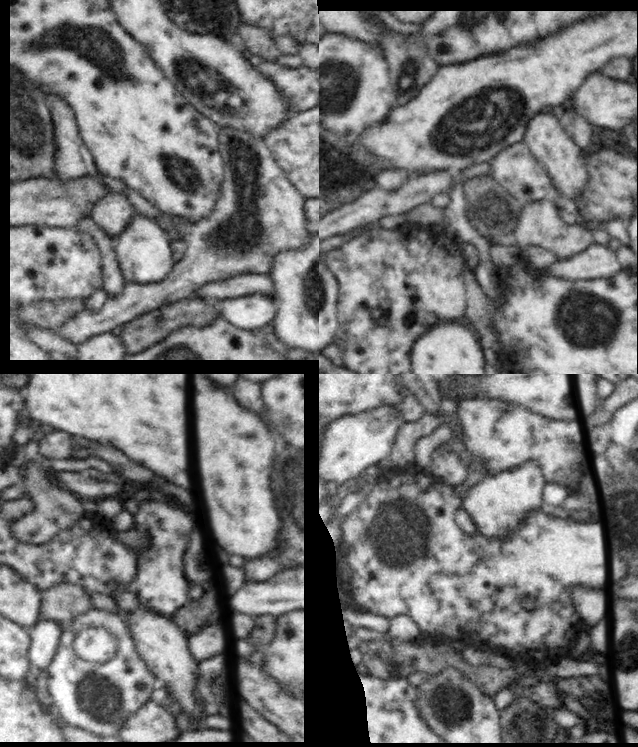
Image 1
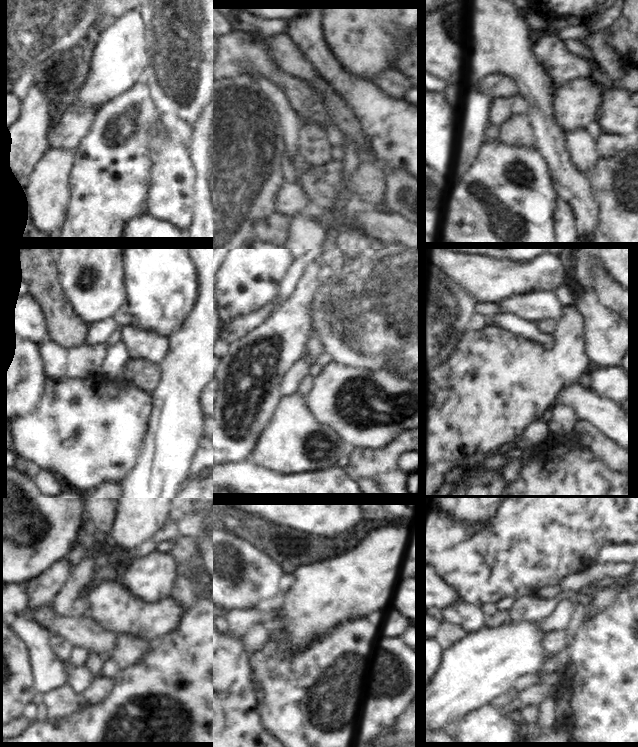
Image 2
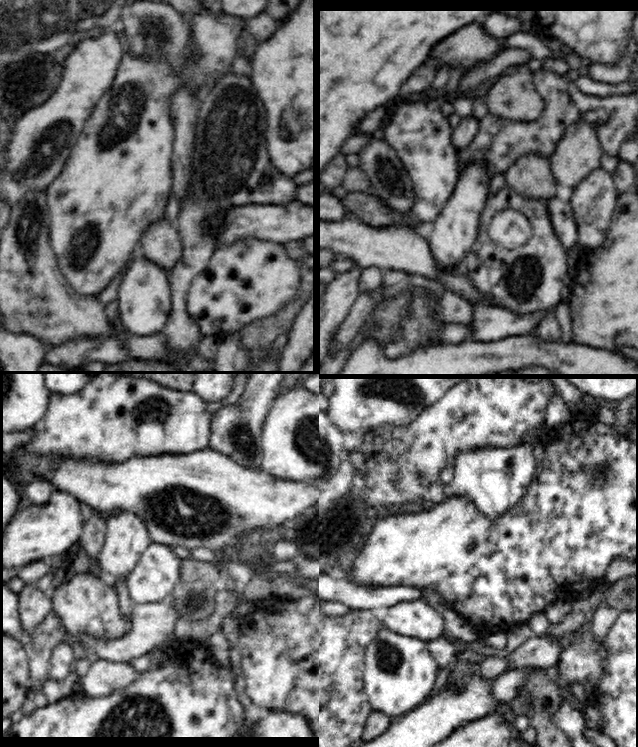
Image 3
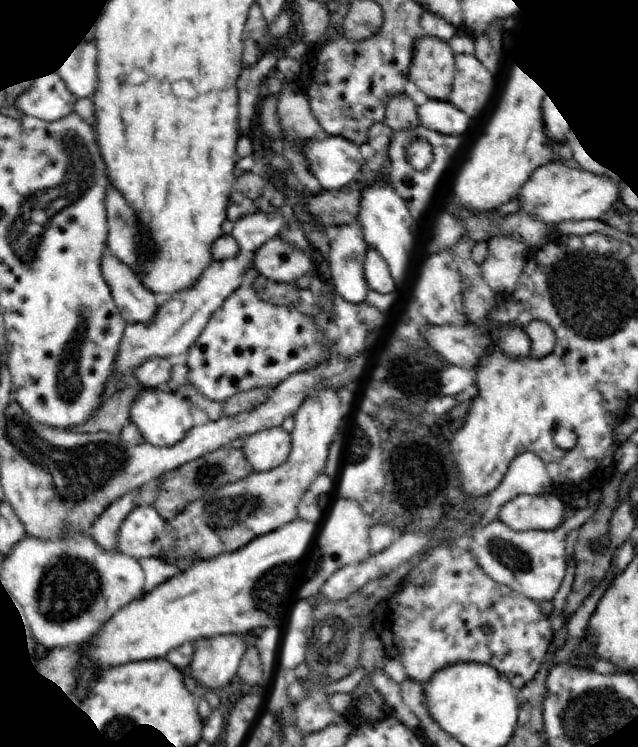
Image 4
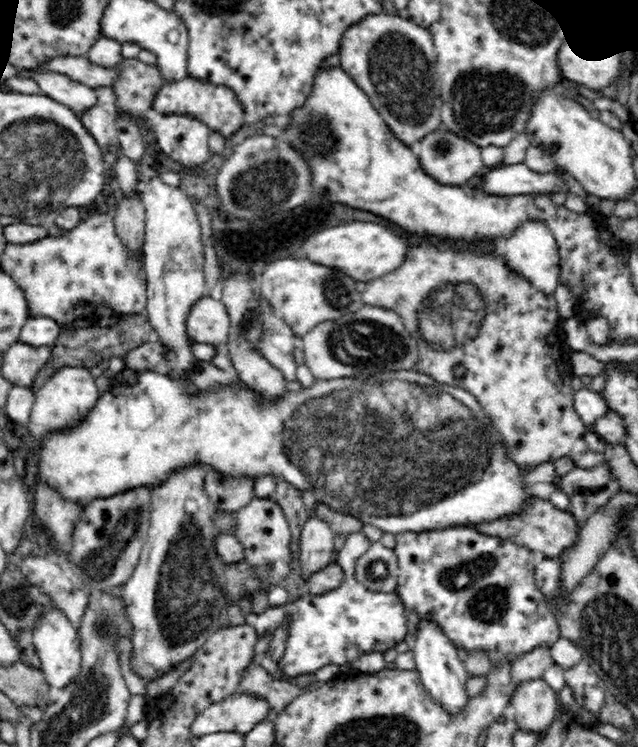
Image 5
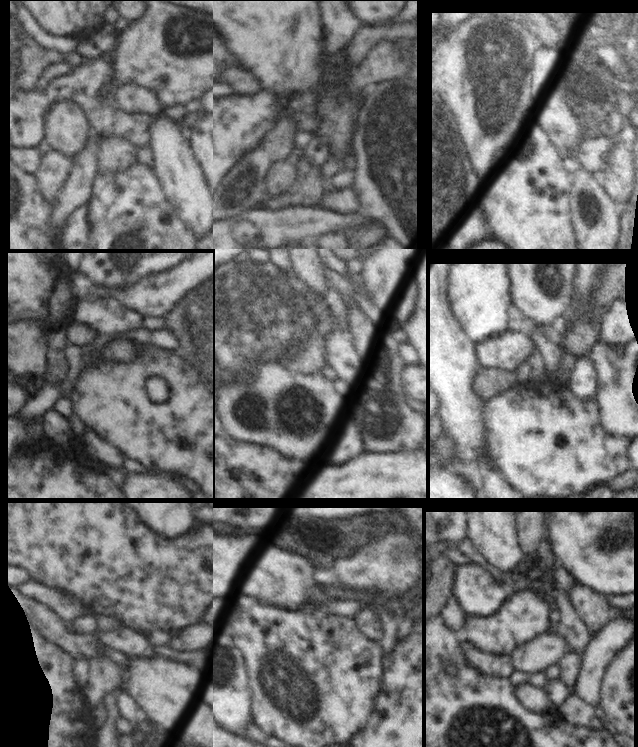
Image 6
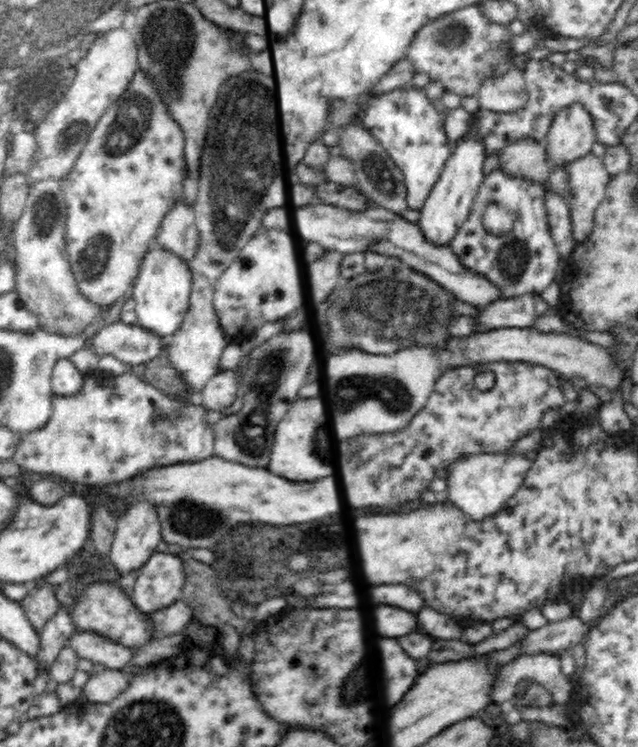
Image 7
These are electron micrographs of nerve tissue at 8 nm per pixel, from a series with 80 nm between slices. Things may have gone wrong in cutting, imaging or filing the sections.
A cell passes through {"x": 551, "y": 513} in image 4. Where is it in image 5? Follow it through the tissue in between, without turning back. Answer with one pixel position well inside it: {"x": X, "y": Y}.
{"x": 451, "y": 159}

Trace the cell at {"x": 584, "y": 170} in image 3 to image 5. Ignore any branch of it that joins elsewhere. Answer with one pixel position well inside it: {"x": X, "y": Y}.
{"x": 536, "y": 705}

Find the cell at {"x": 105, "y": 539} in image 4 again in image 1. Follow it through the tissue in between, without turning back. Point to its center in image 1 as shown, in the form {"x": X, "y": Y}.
{"x": 236, "y": 287}

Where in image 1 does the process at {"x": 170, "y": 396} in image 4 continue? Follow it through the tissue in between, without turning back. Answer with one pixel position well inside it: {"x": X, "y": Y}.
{"x": 143, "y": 251}

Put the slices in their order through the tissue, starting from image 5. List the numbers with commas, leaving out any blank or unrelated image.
5, 2, 6, 7, 3, 1, 4

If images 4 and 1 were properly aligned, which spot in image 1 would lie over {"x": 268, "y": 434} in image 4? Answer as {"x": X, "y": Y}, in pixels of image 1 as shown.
{"x": 83, "y": 345}

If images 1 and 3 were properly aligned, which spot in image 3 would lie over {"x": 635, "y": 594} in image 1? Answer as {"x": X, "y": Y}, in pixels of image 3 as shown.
{"x": 363, "y": 598}

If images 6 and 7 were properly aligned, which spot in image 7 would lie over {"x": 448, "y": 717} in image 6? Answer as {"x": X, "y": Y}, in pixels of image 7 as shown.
{"x": 186, "y": 706}

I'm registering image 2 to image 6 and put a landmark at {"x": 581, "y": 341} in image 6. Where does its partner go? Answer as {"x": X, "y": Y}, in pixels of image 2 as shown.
{"x": 61, "y": 332}

